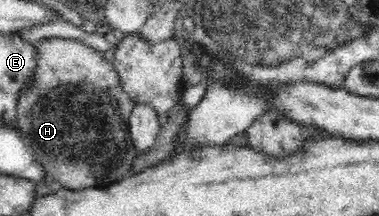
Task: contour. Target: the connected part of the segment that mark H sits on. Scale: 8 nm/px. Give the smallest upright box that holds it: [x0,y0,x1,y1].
[17,38,138,190]

